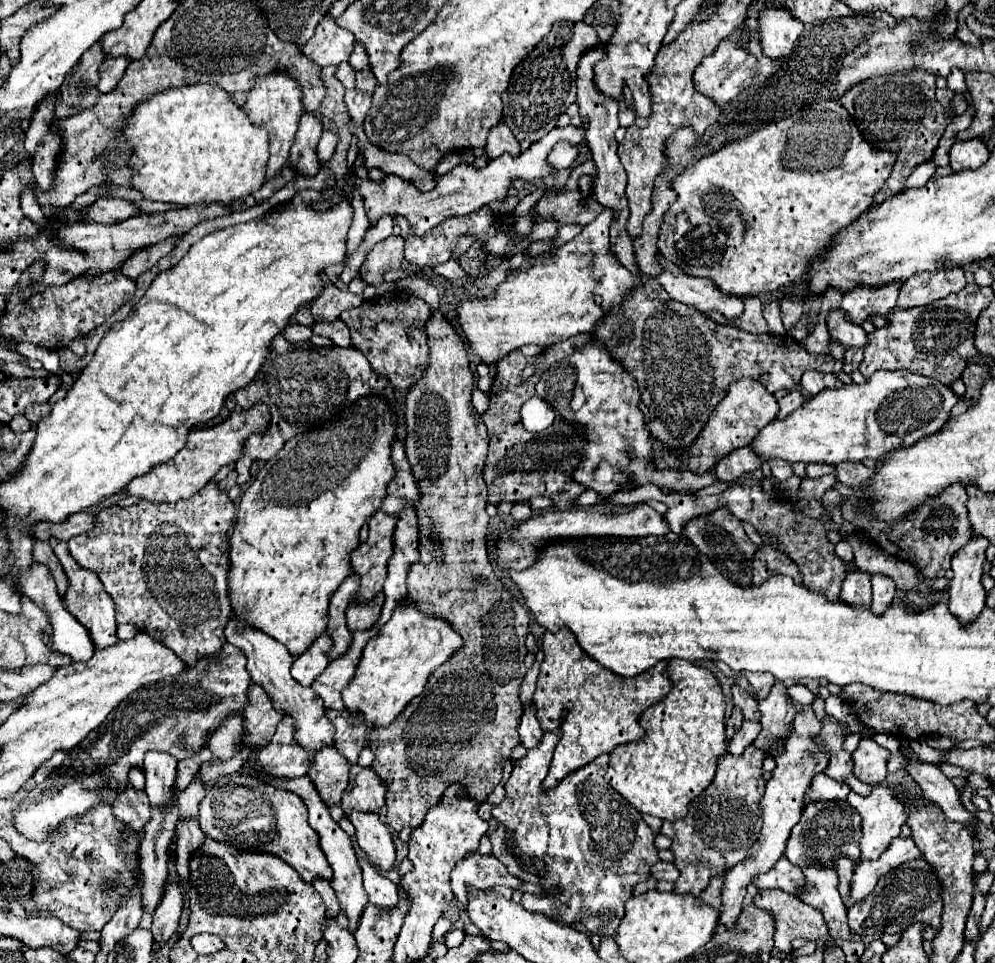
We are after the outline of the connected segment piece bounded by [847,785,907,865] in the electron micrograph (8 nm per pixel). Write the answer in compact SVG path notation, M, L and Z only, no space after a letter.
M877 785L877 787L873 787L873 791L871 791L871 795L867 795L867 797L863 797L863 795L857 795L857 793L849 793L849 797L847 797L847 803L861 815L861 839L859 839L859 849L861 849L861 855L859 855L859 861L857 861L857 865L861 863L861 861L871 861L871 859L879 859L879 855L891 845L891 841L895 839L895 837L899 837L899 831L901 831L901 825L905 823L905 819L907 819L907 815L905 815L905 809L903 809L903 801L897 797L901 793L901 787L897 785L895 789L891 787L891 785Z

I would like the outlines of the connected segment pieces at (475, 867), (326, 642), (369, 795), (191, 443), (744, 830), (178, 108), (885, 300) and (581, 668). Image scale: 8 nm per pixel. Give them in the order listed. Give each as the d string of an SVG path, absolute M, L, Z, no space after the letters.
M471 853L463 861L459 861L451 873L451 887L455 897L465 906L468 903L467 886L477 889L491 889L495 885L505 885L517 889L521 881L507 873L505 865L493 855Z
M323 633L301 657L297 657L291 665L291 677L299 683L299 685L305 685L309 687L315 677L319 673L323 673L323 669L329 665L329 657L327 657L327 651L331 649L331 639Z
M359 765L349 771L349 787L343 793L341 807L343 815L349 817L351 811L369 811L379 813L385 805L385 783L377 777L377 773L369 767L363 769Z
M257 401L247 411L231 413L231 417L227 421L223 421L221 425L193 429L189 433L189 441L187 441L185 449L181 449L171 461L153 467L151 473L131 481L125 491L129 495L141 497L141 499L149 499L149 501L179 501L179 499L187 499L187 497L195 495L205 483L209 483L211 477L223 465L235 463L241 457L241 453L243 453L245 439L249 435L253 435L253 433L263 433L263 429L267 429L269 421L271 421L271 413L269 413L267 405Z
M753 745L745 749L741 757L723 755L719 759L717 775L713 783L689 805L689 813L679 821L663 821L661 833L669 835L673 841L671 851L675 855L675 867L679 869L679 879L675 881L675 893L699 895L711 881L711 877L721 875L729 867L743 861L751 845L759 837L761 813L759 801L763 799L765 779L763 779L763 759L765 755Z
M191 85L167 89L163 93L151 95L147 101L135 105L133 115L121 127L121 137L117 137L117 151L121 149L123 137L131 147L133 157L133 179L131 187L137 189L149 201L173 203L177 207L189 207L199 203L233 203L245 195L261 189L265 179L265 167L269 157L269 137L267 131L249 121L243 109L237 109L231 95L215 85Z
M895 281L885 287L861 287L853 289L853 293L845 293L841 301L841 309L849 315L851 323L861 325L871 315L887 315L895 309L897 293L899 293L901 281Z
M561 629L559 633L545 633L541 649L545 657L541 663L533 703L537 707L541 729L561 731L549 775L543 781L543 789L553 789L559 781L563 781L565 775L585 767L595 757L611 753L621 743L641 739L645 735L639 725L641 711L647 709L647 705L663 699L673 685L665 673L667 661L659 661L659 665L633 679L617 677L593 661L587 653L583 653L569 629Z

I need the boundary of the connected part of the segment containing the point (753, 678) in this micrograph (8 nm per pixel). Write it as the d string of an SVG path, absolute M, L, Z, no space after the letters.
M743 673L749 683L753 685L753 691L757 695L757 699L765 699L771 691L771 687L775 685L775 677L771 677L771 673Z

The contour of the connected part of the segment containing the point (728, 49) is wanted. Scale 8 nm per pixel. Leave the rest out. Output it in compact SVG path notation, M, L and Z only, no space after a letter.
M741 27L725 41L719 43L719 47L715 49L715 53L707 55L703 59L703 63L695 69L695 91L699 91L701 95L707 95L715 105L725 105L727 101L731 101L733 97L737 97L741 91L745 91L747 87L759 85L763 83L767 77L771 77L775 73L775 69L779 67L779 61L771 61L763 55L761 51L761 43L759 37L755 35L747 47L737 47L735 43L739 43L737 39L741 37Z

